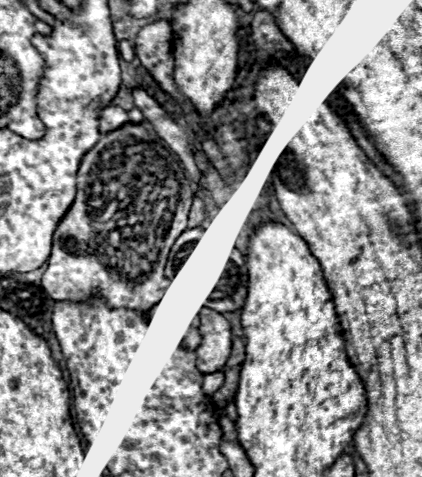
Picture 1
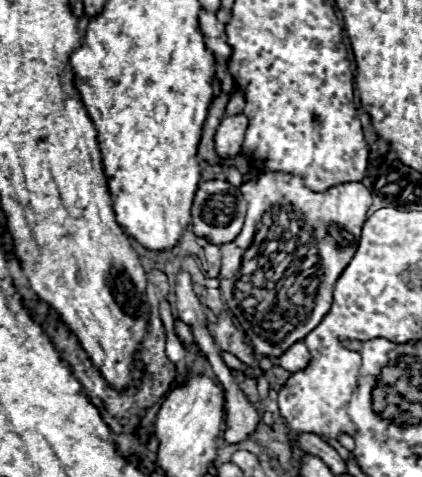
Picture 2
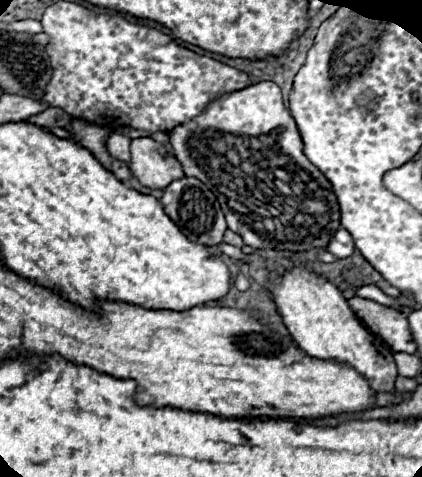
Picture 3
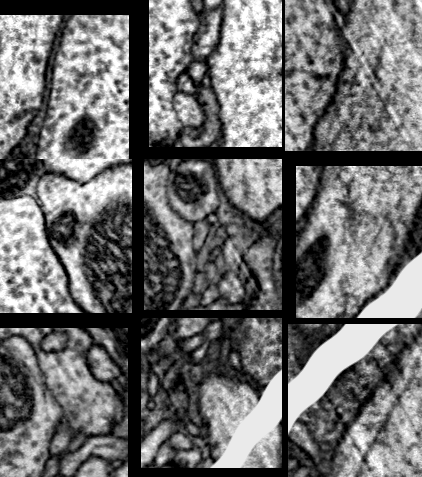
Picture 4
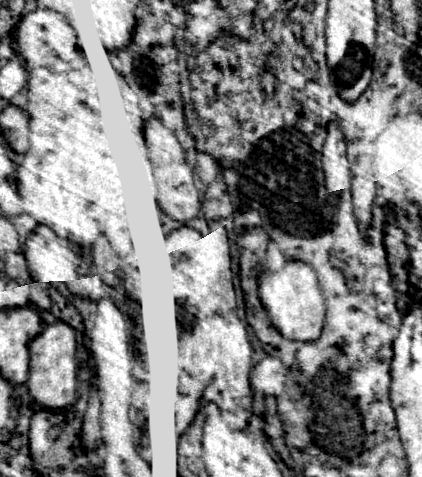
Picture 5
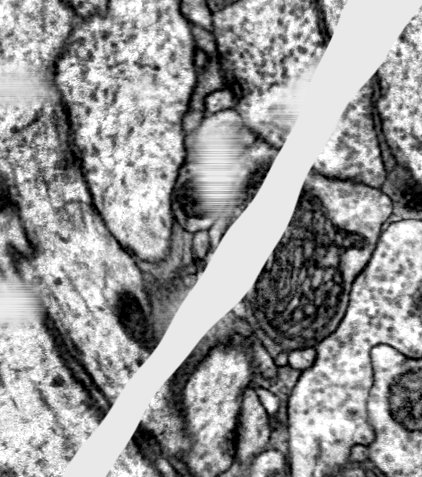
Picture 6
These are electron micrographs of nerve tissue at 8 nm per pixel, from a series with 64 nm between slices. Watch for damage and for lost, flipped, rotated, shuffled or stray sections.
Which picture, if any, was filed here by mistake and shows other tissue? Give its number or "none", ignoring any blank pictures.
5

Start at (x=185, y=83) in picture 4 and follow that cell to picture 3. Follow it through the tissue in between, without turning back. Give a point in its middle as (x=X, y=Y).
(x=118, y=143)

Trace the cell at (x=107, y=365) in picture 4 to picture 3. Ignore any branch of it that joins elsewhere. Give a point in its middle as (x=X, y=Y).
(x=342, y=245)

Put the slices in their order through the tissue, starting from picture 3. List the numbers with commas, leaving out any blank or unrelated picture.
3, 6, 1, 2, 4

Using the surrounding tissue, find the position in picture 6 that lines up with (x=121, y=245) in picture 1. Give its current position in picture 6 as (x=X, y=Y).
(x=310, y=242)

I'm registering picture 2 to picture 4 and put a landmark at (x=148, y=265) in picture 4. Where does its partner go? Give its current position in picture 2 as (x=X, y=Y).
(x=265, y=285)

